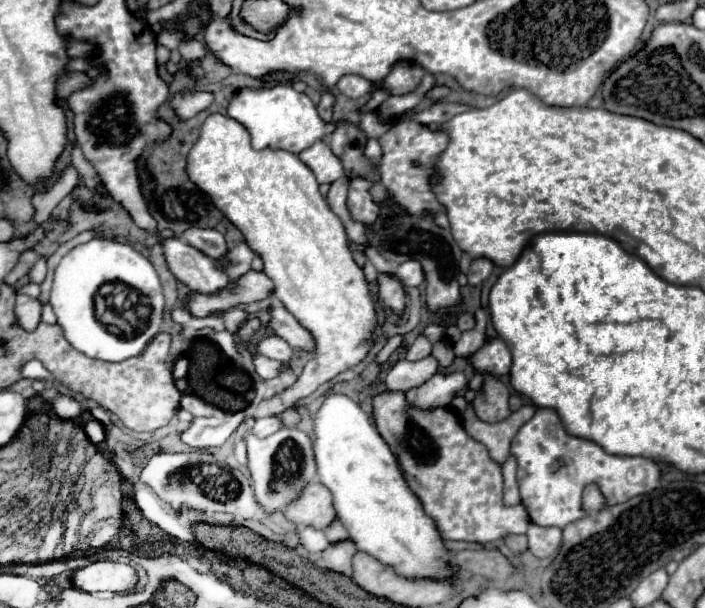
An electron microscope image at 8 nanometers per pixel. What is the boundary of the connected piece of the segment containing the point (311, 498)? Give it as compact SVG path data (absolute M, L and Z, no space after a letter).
M308 483L308 489L304 489L284 513L294 525L308 525L314 529L326 529L338 517L332 493L322 483Z

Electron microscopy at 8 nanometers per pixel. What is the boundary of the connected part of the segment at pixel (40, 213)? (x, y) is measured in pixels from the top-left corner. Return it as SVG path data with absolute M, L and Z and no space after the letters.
M70 167L64 171L64 175L60 179L50 183L50 187L38 189L36 195L32 197L32 205L34 205L32 221L34 223L46 221L52 215L52 209L72 191L76 181L78 181L78 171L74 167Z

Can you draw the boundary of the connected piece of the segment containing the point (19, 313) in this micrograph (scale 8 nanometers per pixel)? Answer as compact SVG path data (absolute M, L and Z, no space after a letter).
M18 295L16 299L16 319L22 329L36 329L40 323L40 309L42 303L38 299L32 299L28 295Z

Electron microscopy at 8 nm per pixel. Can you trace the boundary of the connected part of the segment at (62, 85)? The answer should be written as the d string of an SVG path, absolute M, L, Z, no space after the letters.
M70 73L66 77L62 77L58 81L58 89L56 89L56 97L58 100L66 99L74 91L80 91L80 89L86 89L92 85L92 79L84 73Z

